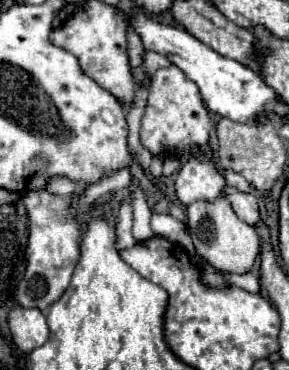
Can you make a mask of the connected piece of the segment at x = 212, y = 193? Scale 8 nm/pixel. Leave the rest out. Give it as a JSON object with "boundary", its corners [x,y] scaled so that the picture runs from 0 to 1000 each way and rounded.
{"boundary":[[[713,414],[685,419],[692,424],[657,424],[630,446],[609,484],[609,532],[644,559],[671,543],[734,549],[761,527],[761,511],[782,500],[775,478],[754,468],[727,424],[713,424]]]}

